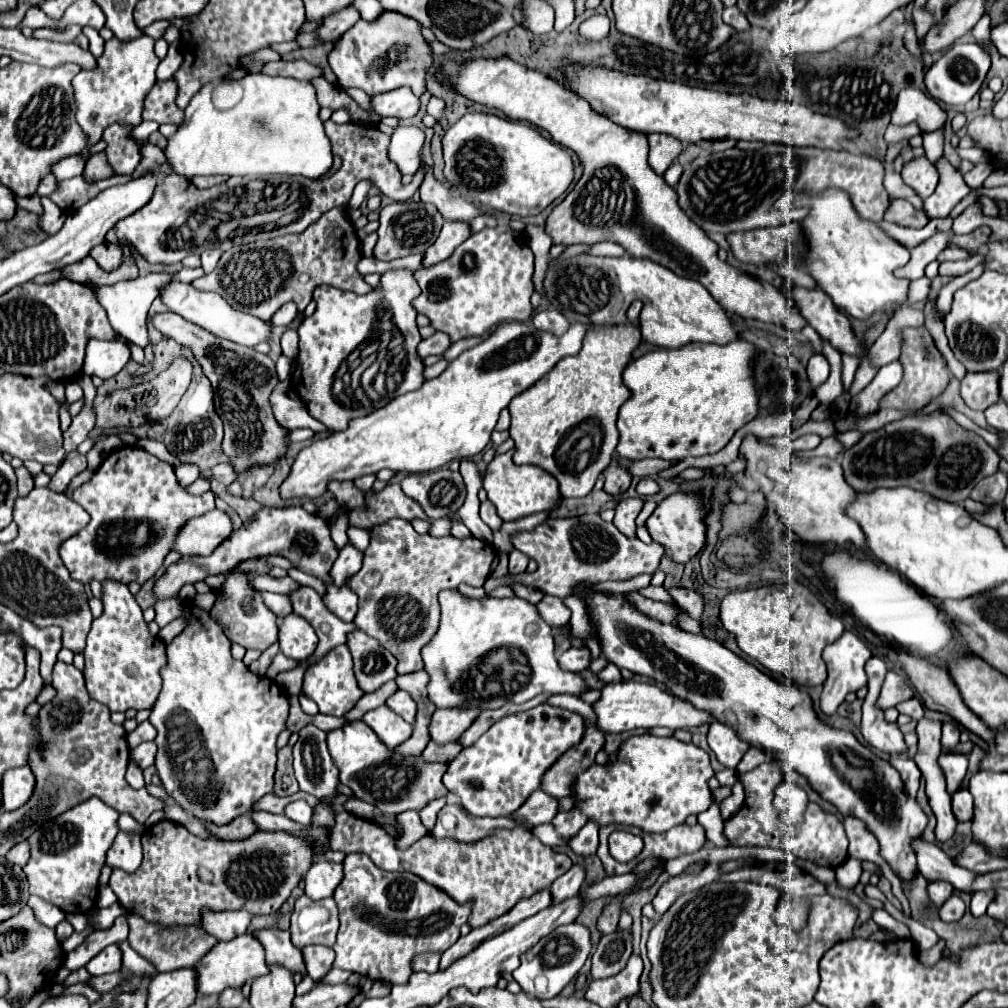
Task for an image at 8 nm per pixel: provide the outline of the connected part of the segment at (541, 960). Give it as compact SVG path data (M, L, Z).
M578 921L560 925L520 957L520 967L512 975L520 983L524 993L538 999L550 999L550 997L556 997L578 975L590 951L592 951L592 941L586 925Z

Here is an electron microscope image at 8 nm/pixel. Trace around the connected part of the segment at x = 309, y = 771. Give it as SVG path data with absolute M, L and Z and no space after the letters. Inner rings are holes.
M306 725L298 731L298 743L294 745L294 775L299 789L317 798L328 797L338 785L338 769L326 747L326 733L314 725Z

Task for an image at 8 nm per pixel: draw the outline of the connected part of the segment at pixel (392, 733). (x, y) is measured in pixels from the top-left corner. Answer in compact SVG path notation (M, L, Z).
M382 705L368 713L364 713L362 721L378 735L378 739L388 747L394 749L404 743L412 735L412 725L406 723L400 715L396 715L390 707Z

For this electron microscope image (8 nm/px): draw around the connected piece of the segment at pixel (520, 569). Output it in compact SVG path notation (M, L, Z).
M514 549L514 551L510 553L508 571L510 571L512 575L516 575L516 573L524 573L524 571L526 571L526 565L528 565L528 557L526 557L522 551Z

